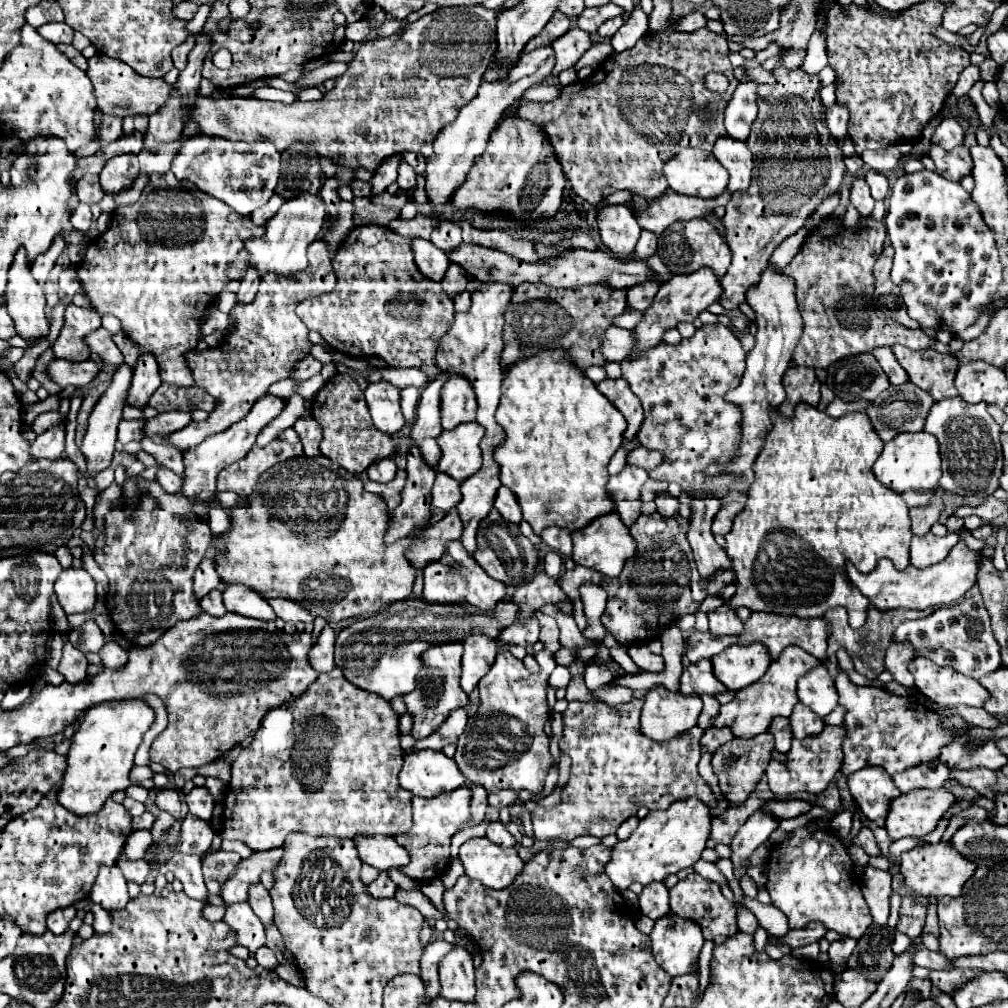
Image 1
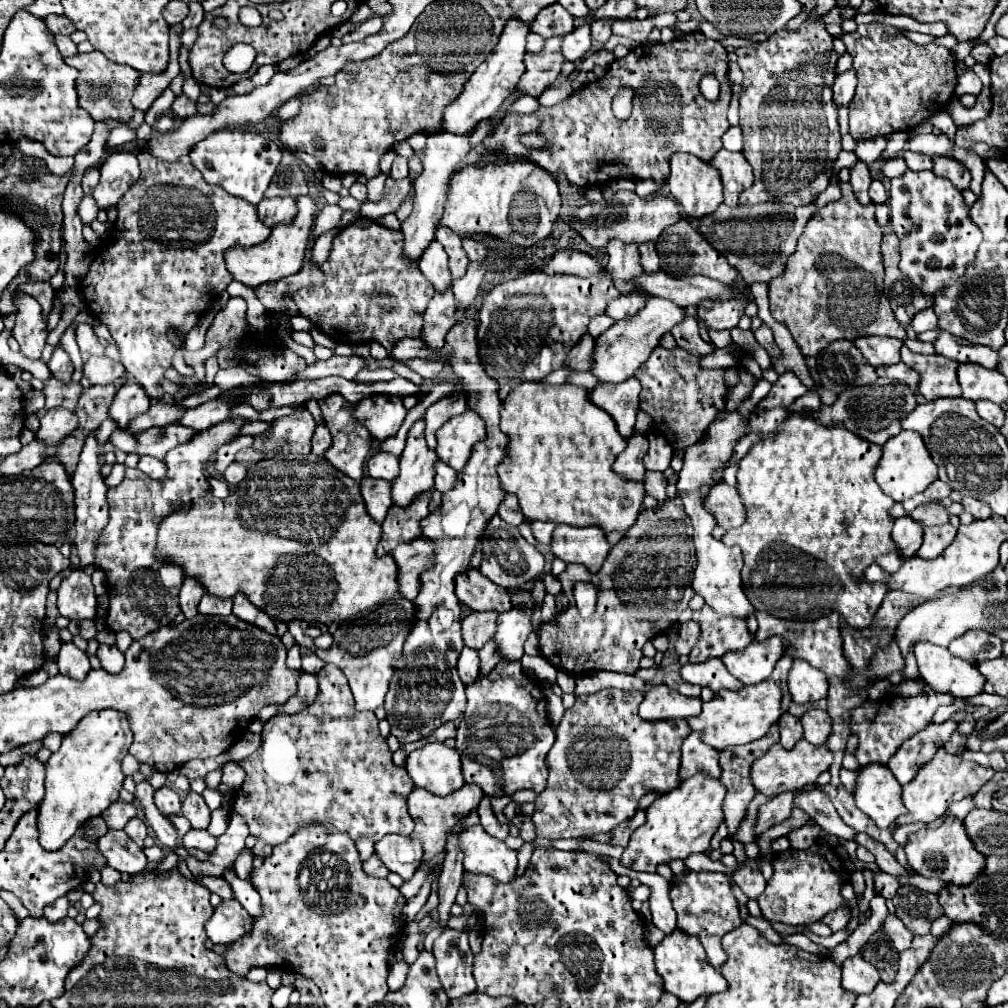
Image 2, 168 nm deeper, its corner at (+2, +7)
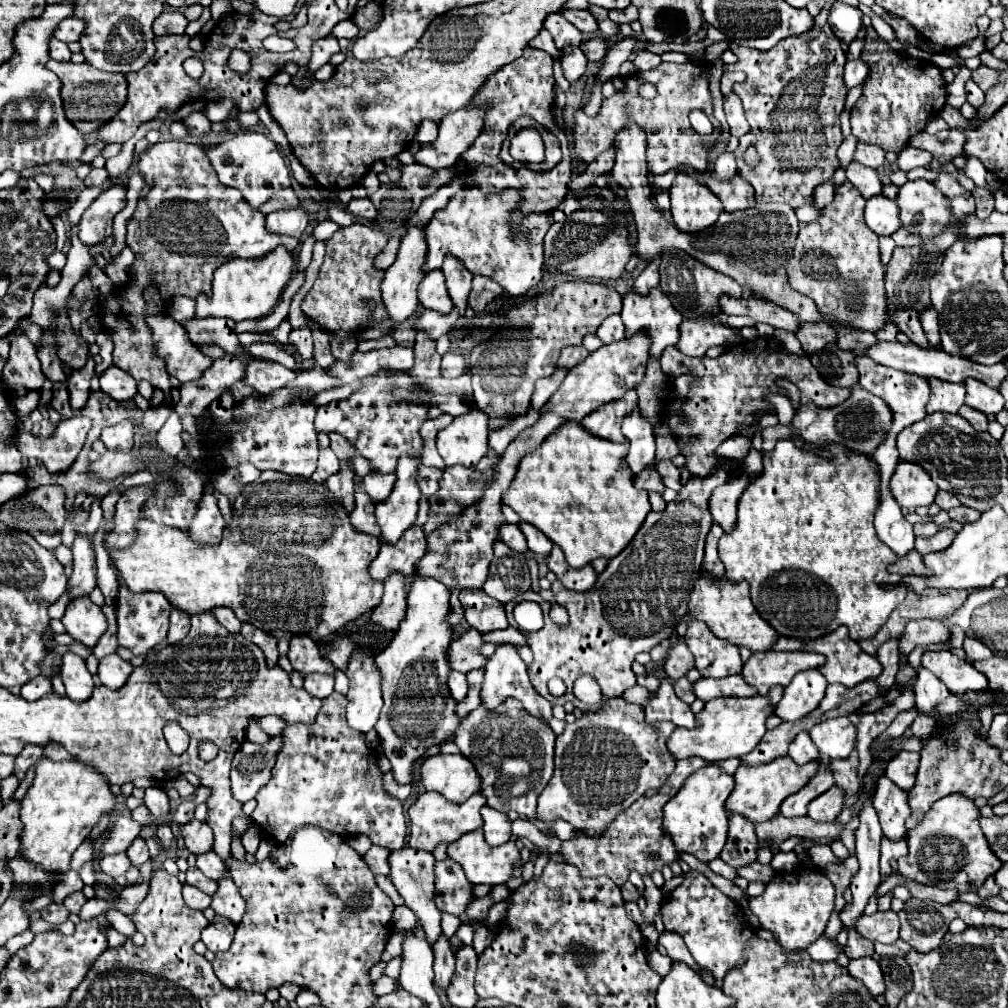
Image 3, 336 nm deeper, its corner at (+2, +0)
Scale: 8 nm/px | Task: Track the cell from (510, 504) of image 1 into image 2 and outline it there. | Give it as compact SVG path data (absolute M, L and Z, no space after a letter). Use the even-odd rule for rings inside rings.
M505 493L505 499L501 501L497 513L499 513L499 517L501 517L505 523L509 523L509 525L519 525L519 523L525 521L525 517L523 517L523 513L521 513L521 507L517 505L517 497L513 497L513 495L509 495L509 493Z

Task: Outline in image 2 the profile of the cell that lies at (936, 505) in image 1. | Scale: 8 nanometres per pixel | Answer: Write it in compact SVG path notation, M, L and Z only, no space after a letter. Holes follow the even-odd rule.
M911 515L899 517L895 521L895 525L893 525L893 539L897 541L903 557L915 555L915 551L921 547L923 529L925 529L925 525L921 525L921 521L915 521Z

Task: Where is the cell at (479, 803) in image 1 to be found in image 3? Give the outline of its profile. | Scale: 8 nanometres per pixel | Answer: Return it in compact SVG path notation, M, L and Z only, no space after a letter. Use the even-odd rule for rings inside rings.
M445 936L433 944L433 954L435 954L435 986L439 990L447 990L453 978L453 968L455 968L455 958L451 952L451 944Z

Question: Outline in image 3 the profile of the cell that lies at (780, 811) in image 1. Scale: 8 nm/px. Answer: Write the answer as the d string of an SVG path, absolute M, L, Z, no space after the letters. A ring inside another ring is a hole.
M833 786L825 794L815 798L813 804L809 804L809 818L817 822L833 822L841 814L843 802L845 790L841 786Z

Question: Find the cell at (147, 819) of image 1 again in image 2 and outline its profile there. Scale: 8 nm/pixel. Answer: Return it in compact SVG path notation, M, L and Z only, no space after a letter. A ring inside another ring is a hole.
M133 817L133 821L129 821L129 823L125 825L125 833L127 833L139 847L143 847L143 839L147 837L147 825L145 825L143 819Z

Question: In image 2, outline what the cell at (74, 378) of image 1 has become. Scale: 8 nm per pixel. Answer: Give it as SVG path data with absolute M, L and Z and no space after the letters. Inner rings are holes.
M89 357L83 365L83 377L91 383L117 383L125 377L125 367L121 363L111 361L109 357Z

